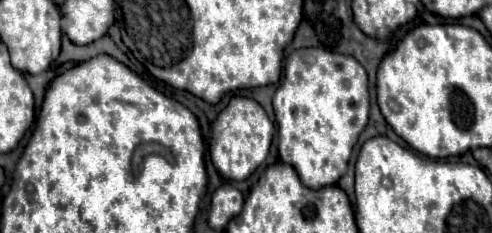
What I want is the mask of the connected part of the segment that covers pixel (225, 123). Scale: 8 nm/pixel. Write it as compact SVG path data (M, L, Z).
M234 96L212 124L212 138L208 146L212 164L226 180L246 180L266 160L272 144L272 134L274 126L264 108L256 100Z

